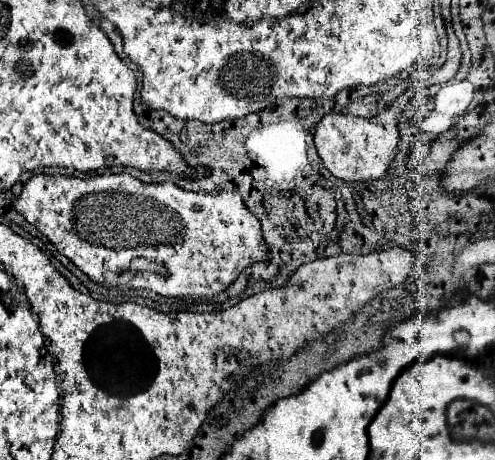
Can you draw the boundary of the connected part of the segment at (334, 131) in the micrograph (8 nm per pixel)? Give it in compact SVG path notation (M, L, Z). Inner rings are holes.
M392 107L372 119L350 117L340 113L326 115L314 131L314 143L324 167L342 181L368 181L388 175L392 161L398 155L398 111Z

